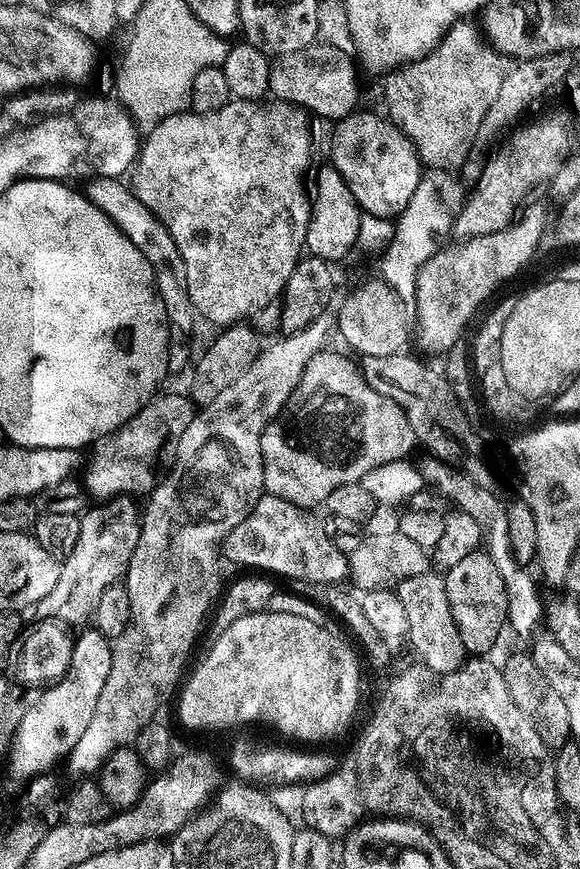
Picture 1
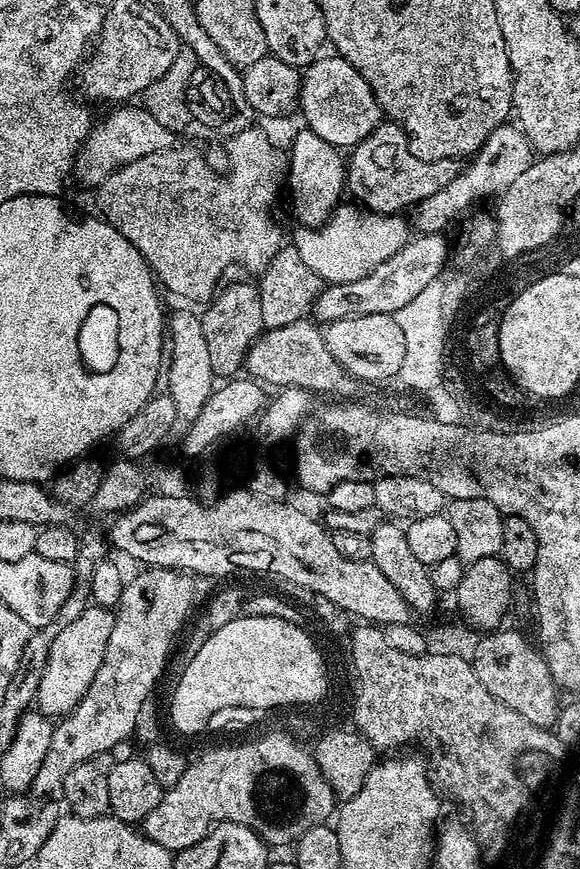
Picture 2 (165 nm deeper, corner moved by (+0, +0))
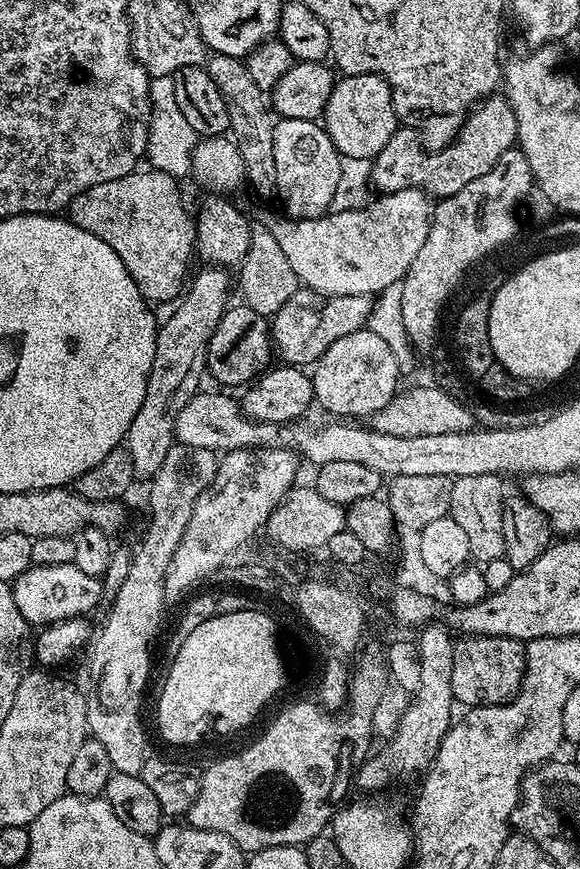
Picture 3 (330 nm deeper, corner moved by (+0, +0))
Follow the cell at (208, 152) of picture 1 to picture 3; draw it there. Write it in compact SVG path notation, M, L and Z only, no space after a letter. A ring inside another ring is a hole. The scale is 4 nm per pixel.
M137 170L122 178L114 178L114 182L90 186L90 190L78 194L78 198L68 203L66 215L79 231L89 232L93 238L106 242L106 246L114 250L118 258L122 258L125 272L130 274L145 300L163 302L177 299L185 291L186 277L189 275L188 259L194 256L196 230L193 217L184 209L184 200L176 185L179 184L177 177L165 172L147 171Z

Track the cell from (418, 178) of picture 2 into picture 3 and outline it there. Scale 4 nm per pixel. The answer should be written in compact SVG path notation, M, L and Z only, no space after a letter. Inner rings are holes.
M493 94L481 100L469 112L468 119L464 121L464 127L460 130L460 135L451 144L447 144L445 148L439 150L425 148L424 143L412 128L397 127L390 142L386 142L386 146L382 146L382 150L378 150L378 154L371 159L371 187L380 194L423 188L433 198L453 196L458 194L458 190L462 190L462 186L474 182L474 178L482 178L482 174L487 174L493 168L498 162L498 158L502 158L502 154L506 154L506 150L510 150L517 143L517 130L518 123L515 121L514 110L511 109L511 104L504 94Z

